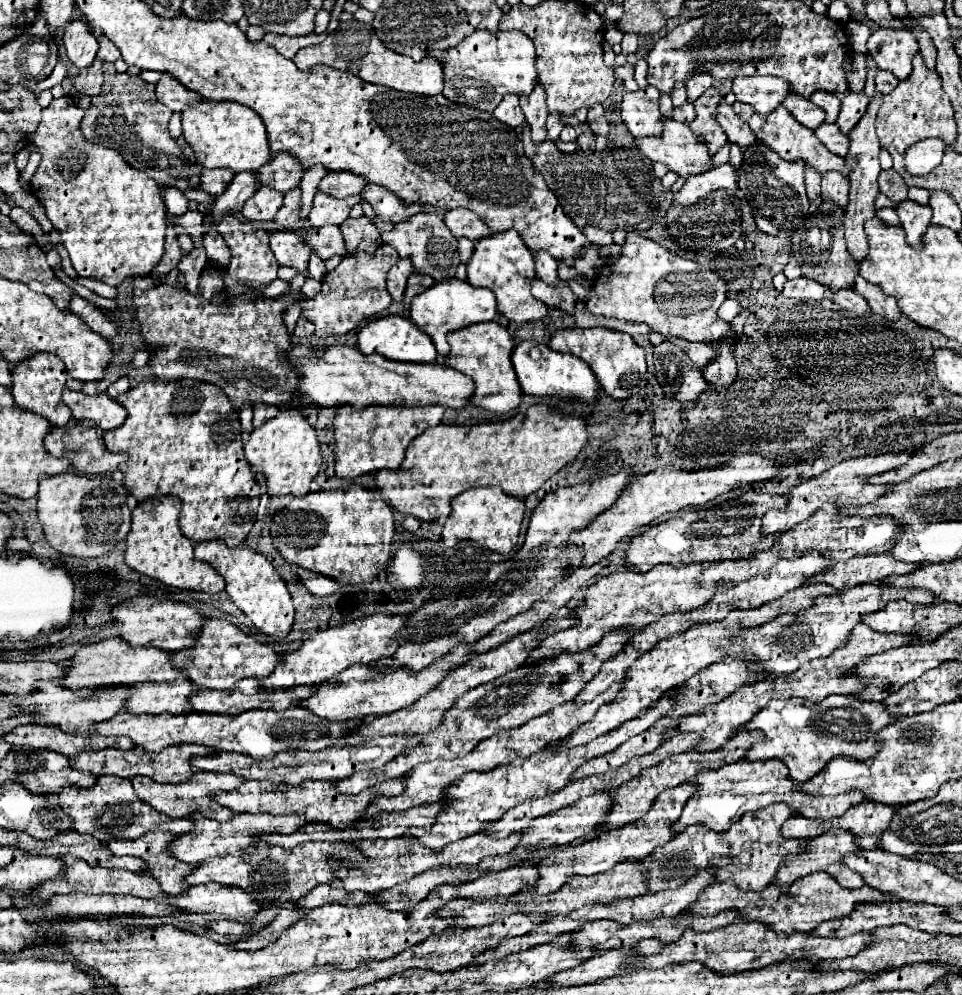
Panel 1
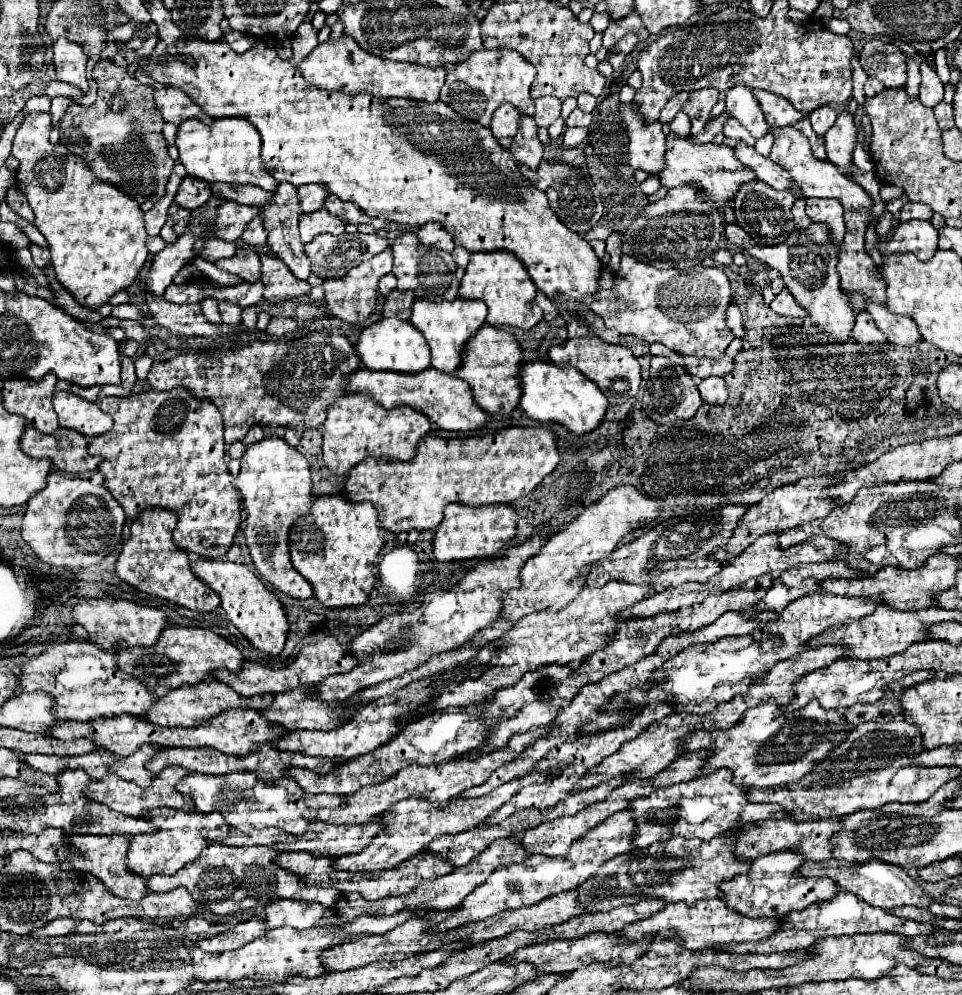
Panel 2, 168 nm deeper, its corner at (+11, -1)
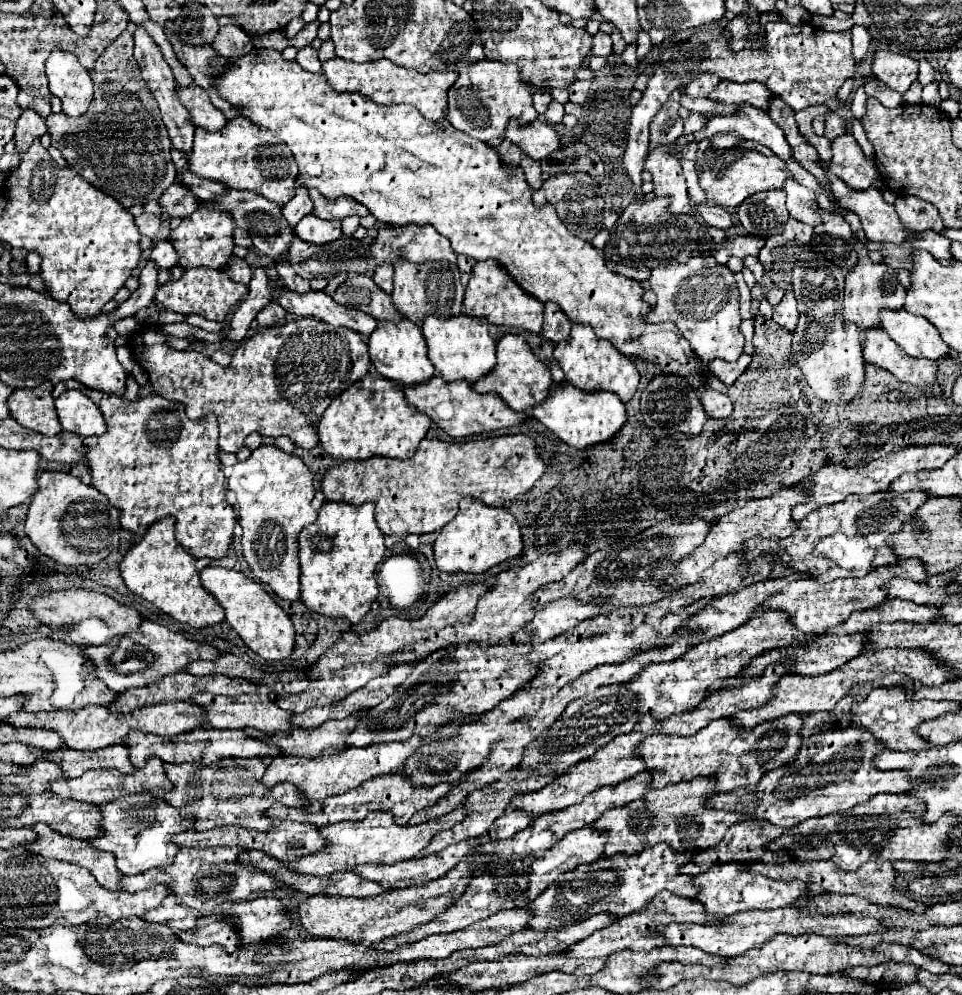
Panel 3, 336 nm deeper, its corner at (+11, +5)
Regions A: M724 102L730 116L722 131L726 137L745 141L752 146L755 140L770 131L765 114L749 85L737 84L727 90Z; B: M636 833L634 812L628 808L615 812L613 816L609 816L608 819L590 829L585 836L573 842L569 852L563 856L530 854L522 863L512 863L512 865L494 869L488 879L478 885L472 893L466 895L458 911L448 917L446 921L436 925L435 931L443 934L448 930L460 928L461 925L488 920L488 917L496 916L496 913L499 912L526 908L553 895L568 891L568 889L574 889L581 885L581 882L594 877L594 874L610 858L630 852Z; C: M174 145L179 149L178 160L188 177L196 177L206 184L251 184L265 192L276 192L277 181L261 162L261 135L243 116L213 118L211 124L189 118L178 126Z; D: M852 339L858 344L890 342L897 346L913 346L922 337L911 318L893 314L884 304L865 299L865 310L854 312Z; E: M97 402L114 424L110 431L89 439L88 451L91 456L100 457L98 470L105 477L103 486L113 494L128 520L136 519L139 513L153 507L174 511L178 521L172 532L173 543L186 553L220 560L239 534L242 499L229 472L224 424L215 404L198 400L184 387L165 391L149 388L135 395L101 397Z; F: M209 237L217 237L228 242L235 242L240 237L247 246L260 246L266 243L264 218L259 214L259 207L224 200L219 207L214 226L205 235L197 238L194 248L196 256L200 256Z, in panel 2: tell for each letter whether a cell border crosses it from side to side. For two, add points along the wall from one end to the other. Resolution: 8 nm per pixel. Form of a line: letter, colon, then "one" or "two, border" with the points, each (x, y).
A: two, border (730, 118), (734, 117), (737, 119), (754, 140)
B: one
C: one
D: two, border (866, 309), (874, 324), (886, 336), (888, 341)
E: one
F: two, border (258, 214), (246, 225), (240, 237)

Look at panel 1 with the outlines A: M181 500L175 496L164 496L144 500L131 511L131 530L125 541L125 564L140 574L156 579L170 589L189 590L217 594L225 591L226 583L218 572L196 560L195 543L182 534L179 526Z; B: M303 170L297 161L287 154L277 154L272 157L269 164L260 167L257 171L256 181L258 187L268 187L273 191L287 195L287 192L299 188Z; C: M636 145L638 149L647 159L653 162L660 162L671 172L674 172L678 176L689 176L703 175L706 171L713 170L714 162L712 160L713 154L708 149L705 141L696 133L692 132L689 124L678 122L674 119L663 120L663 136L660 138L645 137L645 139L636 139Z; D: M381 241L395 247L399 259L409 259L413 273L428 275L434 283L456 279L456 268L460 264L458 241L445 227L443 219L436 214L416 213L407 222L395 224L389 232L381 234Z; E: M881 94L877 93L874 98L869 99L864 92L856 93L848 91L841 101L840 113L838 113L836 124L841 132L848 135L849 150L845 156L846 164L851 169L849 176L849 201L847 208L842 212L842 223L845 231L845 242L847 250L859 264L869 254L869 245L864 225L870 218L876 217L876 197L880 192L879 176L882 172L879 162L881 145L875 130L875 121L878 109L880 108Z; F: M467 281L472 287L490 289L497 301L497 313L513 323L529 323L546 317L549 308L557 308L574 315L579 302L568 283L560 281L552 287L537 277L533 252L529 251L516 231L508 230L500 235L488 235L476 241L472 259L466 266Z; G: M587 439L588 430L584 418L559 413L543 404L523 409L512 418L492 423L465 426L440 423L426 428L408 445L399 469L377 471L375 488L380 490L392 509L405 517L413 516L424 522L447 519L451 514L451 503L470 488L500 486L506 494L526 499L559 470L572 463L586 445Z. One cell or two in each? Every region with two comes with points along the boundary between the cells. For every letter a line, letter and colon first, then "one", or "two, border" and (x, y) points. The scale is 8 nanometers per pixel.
A: one
B: one
C: one
D: one
E: two, border (871, 99), (859, 120), (847, 134)
F: two, border (537, 277), (531, 283), (530, 292), (548, 308)
G: one

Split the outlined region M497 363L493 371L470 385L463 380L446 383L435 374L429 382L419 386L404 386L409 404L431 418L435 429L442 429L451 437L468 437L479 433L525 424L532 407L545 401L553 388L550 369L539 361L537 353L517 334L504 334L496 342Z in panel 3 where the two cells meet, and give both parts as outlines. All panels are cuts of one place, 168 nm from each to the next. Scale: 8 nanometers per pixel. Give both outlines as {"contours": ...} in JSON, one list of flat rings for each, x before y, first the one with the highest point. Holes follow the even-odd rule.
{"contours":[[[502,335,496,342,496,358,497,363,493,371,472,384,474,391,500,395,508,407,520,412,531,411,532,407,536,407,549,396,554,383,550,369,542,361,539,361,537,353,532,351,521,335]],[[435,374,429,382,419,386,404,386,403,391,409,404,431,418,435,429,440,428,444,433,455,438,512,428,525,424,530,417,527,412,515,411,508,407,500,395,474,391,474,387,463,380,446,383,438,374]]]}

